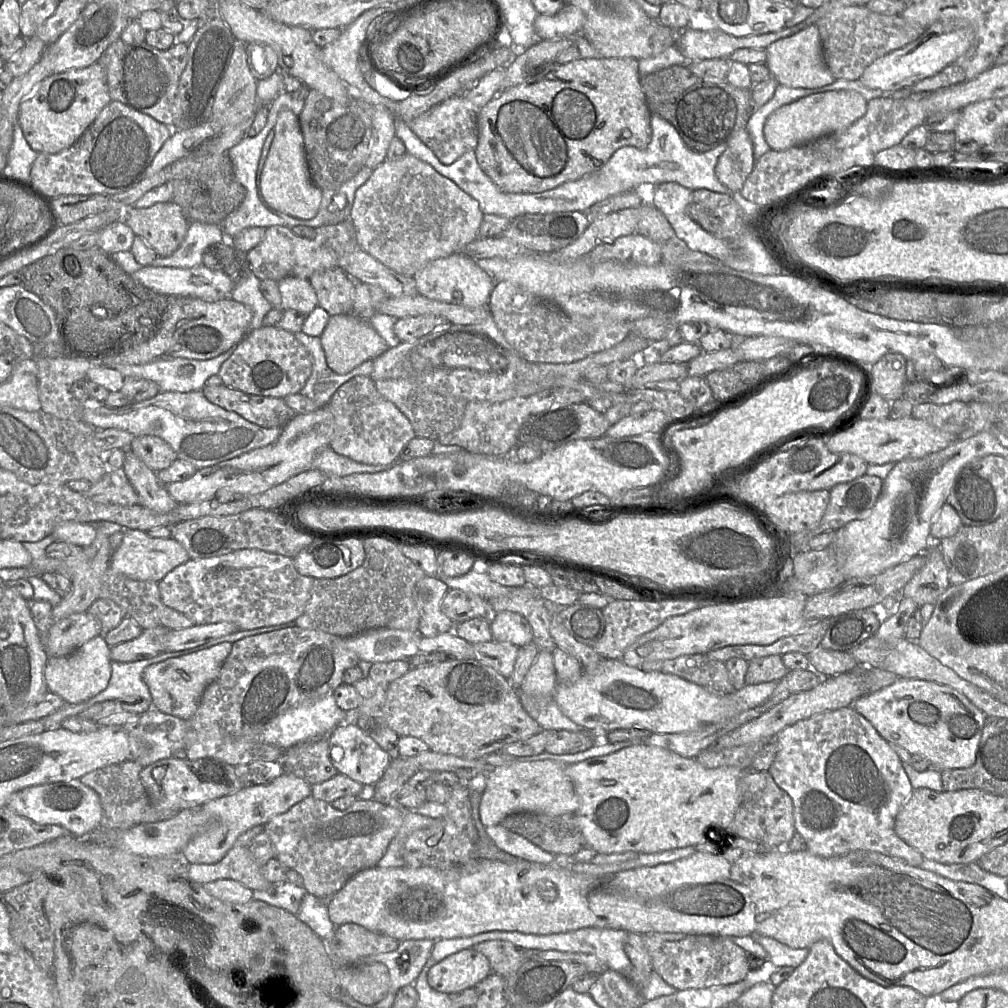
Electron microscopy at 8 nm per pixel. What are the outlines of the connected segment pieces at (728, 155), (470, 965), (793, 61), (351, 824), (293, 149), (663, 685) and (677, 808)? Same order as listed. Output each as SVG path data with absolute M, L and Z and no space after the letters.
M740 129L728 141L715 166L717 178L732 192L739 192L755 165L753 142L746 129Z
M466 948L434 964L427 981L434 990L452 994L475 987L491 973L487 957L474 948Z
M816 25L773 42L765 51L767 56L765 65L768 67L771 76L783 86L819 88L832 84L836 80L824 61L820 35Z
M308 796L288 811L272 817L263 830L271 840L274 858L301 875L307 893L324 899L338 892L356 873L377 866L402 826L404 812L392 804L358 798L347 809L339 810L328 802Z
M283 109L273 130L274 138L261 173L261 199L273 212L309 220L318 212L322 191L310 176L298 116L289 109Z
M606 659L603 666L594 673L583 672L575 683L557 684L552 700L563 714L594 734L607 734L615 729L630 727L645 728L654 734L685 733L738 715L736 704L729 698L729 694L718 696L679 676L658 671L643 671L615 659Z
M634 744L566 766L580 800L576 816L585 844L603 854L630 851L652 854L705 844L709 833L723 831L731 825L741 802L740 780L744 772L731 766L706 768L695 758L645 744Z

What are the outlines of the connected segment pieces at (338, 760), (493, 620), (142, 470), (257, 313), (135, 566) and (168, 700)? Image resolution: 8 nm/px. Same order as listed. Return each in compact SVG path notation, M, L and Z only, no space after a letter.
M345 722L328 735L329 753L332 765L339 774L348 776L363 786L375 785L391 762L388 753L366 736L355 722Z
M499 611L490 617L492 639L522 647L533 641L533 631L529 622L520 614Z
M123 450L125 457L122 468L138 496L138 503L157 513L171 512L178 503L168 494L166 485L158 480L156 472L149 469L132 451Z
M250 270L243 272L235 279L231 298L248 306L253 313L249 332L263 326L265 315L271 310L270 303L265 299L260 289L260 281Z
M124 529L121 544L111 553L109 567L115 572L124 574L135 580L159 582L168 572L188 560L190 560L190 557L185 548L172 537L153 538L142 530Z
M224 642L146 667L142 679L149 688L152 708L181 719L192 718L197 711L203 691L218 677L231 648L232 643Z

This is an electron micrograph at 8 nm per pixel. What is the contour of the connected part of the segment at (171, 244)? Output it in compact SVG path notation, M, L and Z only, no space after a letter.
M172 201L147 208L132 206L123 212L121 220L161 257L172 255L180 247L190 224L181 208Z

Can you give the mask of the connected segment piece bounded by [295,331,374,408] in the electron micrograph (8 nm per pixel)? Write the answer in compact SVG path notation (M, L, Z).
M303 331L295 333L295 337L312 357L312 373L299 393L310 398L318 408L326 406L344 383L358 375L370 376L373 371L374 361L368 360L351 372L339 375L327 365L320 337L306 335Z

